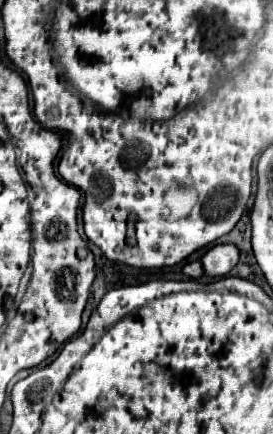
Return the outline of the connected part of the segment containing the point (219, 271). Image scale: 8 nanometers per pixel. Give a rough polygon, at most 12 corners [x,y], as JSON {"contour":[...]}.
{"contour":[[217,244],[201,258],[205,276],[221,278],[239,262],[233,244]]}

